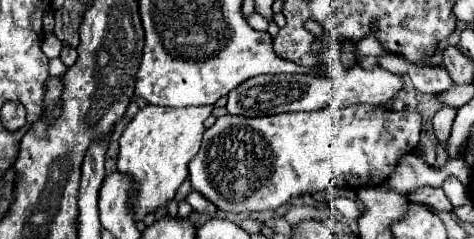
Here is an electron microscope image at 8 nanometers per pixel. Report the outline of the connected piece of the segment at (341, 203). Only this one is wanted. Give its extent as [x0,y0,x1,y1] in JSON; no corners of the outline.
[330,198,358,220]

